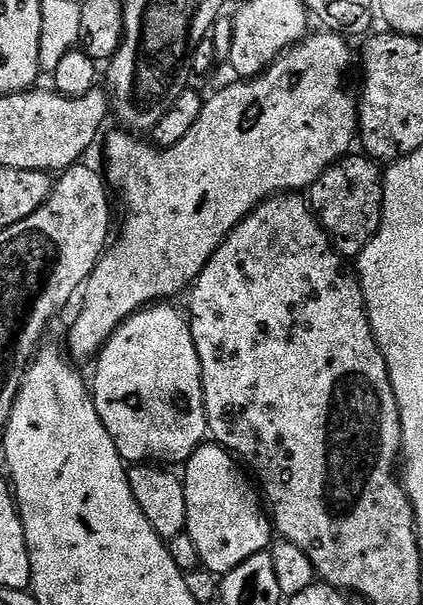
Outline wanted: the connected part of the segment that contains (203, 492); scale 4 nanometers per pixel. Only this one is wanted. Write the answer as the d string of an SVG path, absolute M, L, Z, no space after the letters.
M218 443L200 445L199 450L186 461L181 473L187 508L185 531L193 539L193 547L197 547L200 566L216 575L233 571L233 567L241 567L245 559L264 552L273 541L273 522L265 512L264 502L256 486L251 486L246 476L248 474L241 468L240 462Z

